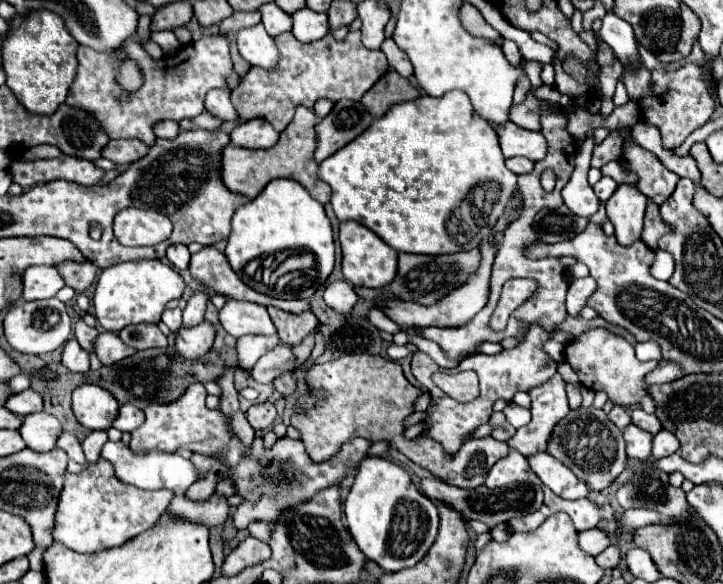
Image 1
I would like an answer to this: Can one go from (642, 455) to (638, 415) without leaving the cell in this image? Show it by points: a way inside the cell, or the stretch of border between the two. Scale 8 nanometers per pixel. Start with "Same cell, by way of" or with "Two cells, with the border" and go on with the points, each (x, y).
Two cells, with the border (632, 424), (637, 425), (637, 427), (640, 427), (641, 429), (643, 429), (643, 431), (651, 433), (651, 435), (654, 436)

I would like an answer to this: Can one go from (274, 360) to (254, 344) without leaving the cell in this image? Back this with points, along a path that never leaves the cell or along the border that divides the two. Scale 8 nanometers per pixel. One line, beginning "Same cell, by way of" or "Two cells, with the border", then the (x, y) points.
Two cells, with the border (250, 374), (250, 372), (253, 370), (253, 367), (255, 366), (255, 363), (265, 353), (268, 353), (271, 349), (274, 349), (280, 342)

